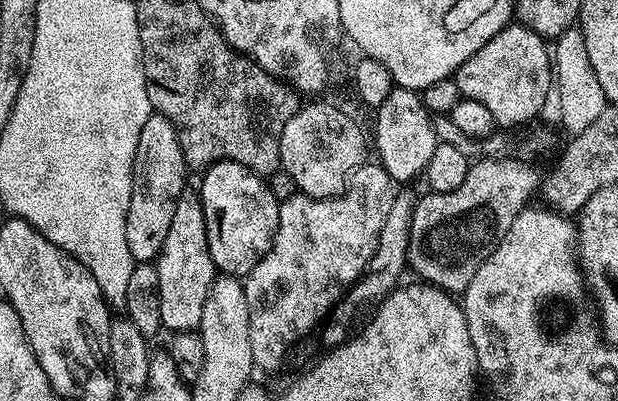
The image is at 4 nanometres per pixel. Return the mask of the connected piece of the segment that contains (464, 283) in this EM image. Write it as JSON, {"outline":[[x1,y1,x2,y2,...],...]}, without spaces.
{"outline":[[421,194,416,201,414,217,410,225,410,245,406,260,409,268,413,267,421,275,425,284,449,293,462,293,470,285,474,273,491,255,492,250,500,244,500,238,507,232,504,223,500,223,500,215,492,211,492,203,483,201,477,207,464,207,464,211,444,211,444,219,436,219,436,199,428,198,427,194]]}

